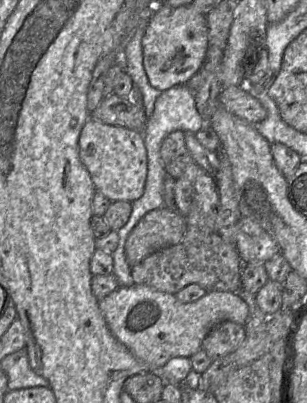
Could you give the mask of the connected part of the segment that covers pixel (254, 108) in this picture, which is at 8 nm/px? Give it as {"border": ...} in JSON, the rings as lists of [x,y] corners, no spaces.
{"border":[[[231,86],[223,89],[218,101],[228,112],[249,124],[259,123],[267,116],[266,109],[258,99],[250,95],[246,86]]]}

